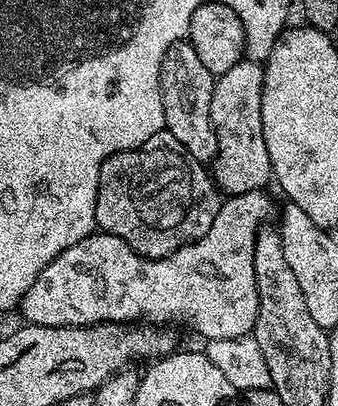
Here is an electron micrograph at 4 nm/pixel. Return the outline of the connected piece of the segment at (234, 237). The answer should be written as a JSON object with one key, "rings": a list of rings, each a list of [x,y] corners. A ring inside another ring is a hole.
{"rings":[[[266,190],[250,191],[249,193],[224,198],[220,202],[217,217],[213,217],[213,225],[209,225],[209,233],[205,233],[205,237],[201,237],[197,241],[177,249],[173,254],[160,259],[146,259],[145,256],[137,254],[128,243],[121,241],[121,237],[116,235],[92,233],[89,237],[77,241],[77,245],[69,245],[69,249],[65,249],[60,255],[53,257],[53,261],[49,261],[49,265],[45,265],[45,269],[41,269],[37,281],[33,281],[31,288],[22,297],[21,312],[23,311],[24,317],[27,318],[24,320],[36,327],[88,327],[94,323],[138,323],[140,321],[156,325],[184,323],[185,326],[192,327],[197,334],[203,335],[204,340],[232,339],[233,337],[252,334],[257,321],[257,309],[259,308],[257,277],[253,269],[253,253],[255,252],[255,239],[259,236],[261,228],[266,224],[263,222],[271,215],[271,199],[267,194]]]}

